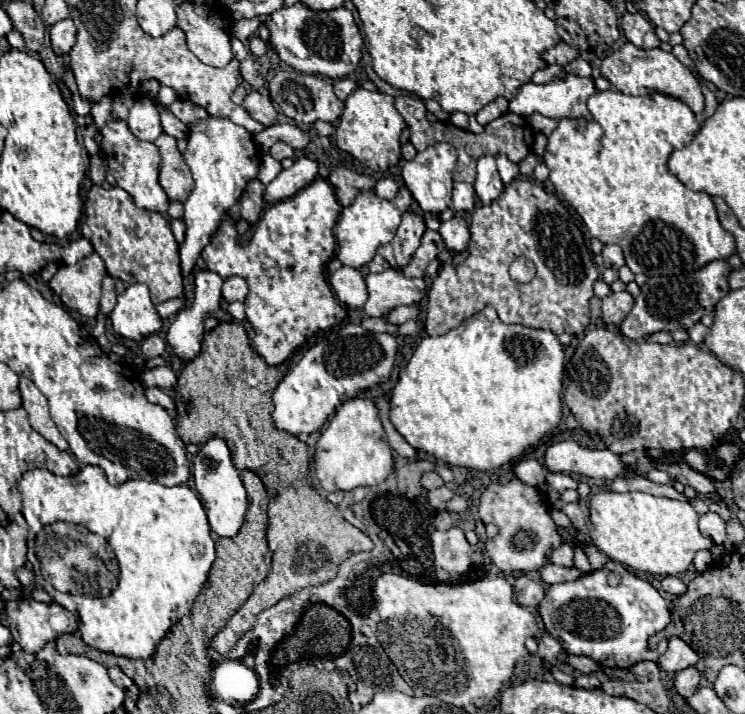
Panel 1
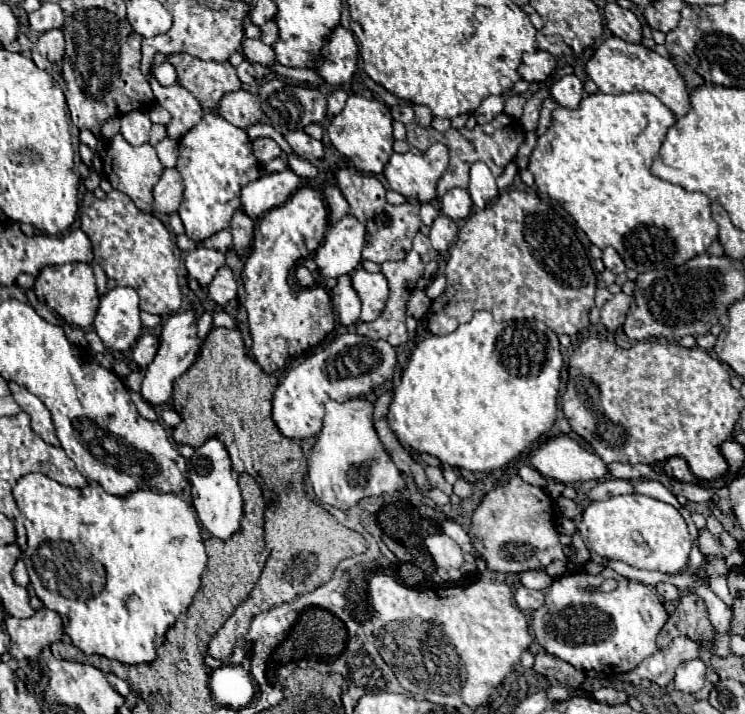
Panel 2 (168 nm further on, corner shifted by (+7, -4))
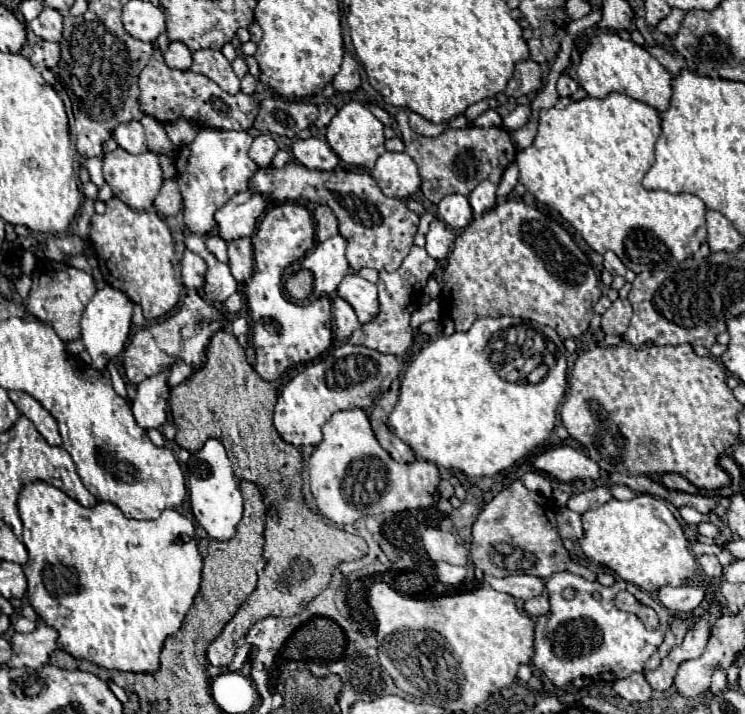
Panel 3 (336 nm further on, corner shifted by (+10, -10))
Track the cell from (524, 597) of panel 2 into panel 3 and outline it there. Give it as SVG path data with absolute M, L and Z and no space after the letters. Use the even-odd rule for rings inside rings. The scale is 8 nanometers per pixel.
M534 597L534 599L526 599L522 601L522 609L532 615L532 617L540 617L540 615L546 615L550 605L548 605L548 597Z

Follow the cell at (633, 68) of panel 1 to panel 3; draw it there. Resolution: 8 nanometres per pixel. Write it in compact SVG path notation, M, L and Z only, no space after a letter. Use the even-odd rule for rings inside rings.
M602 33L592 37L586 45L586 51L580 55L580 65L576 73L578 83L586 89L590 97L604 99L610 93L620 93L648 103L660 113L670 107L672 75L644 47L636 45L634 41L624 41L616 33Z

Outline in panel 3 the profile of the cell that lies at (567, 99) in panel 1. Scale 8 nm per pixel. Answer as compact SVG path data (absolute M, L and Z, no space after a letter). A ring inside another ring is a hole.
M560 75L560 79L558 79L558 95L560 97L570 97L572 93L576 93L576 89L578 89L576 81L572 81L568 75Z

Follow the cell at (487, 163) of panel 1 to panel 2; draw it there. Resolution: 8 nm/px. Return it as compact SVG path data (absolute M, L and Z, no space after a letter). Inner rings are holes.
M475 163L471 167L471 183L469 183L469 195L475 203L475 207L483 209L487 203L491 203L497 197L497 183L493 173L485 163Z

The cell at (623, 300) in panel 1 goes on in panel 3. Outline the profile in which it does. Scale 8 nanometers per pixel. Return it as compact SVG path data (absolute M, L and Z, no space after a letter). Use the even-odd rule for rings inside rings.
M616 299L612 307L602 315L602 331L606 335L622 335L628 329L632 317L632 305L628 299Z

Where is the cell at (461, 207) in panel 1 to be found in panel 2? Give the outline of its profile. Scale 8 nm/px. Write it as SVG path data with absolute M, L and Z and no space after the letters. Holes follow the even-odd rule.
M451 189L441 197L441 213L453 221L469 217L473 201L465 189Z

